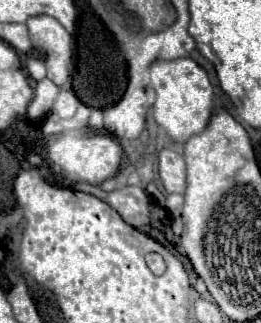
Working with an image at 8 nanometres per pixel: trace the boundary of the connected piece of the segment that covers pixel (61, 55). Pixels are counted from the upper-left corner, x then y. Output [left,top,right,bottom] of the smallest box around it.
[26,16,72,86]

